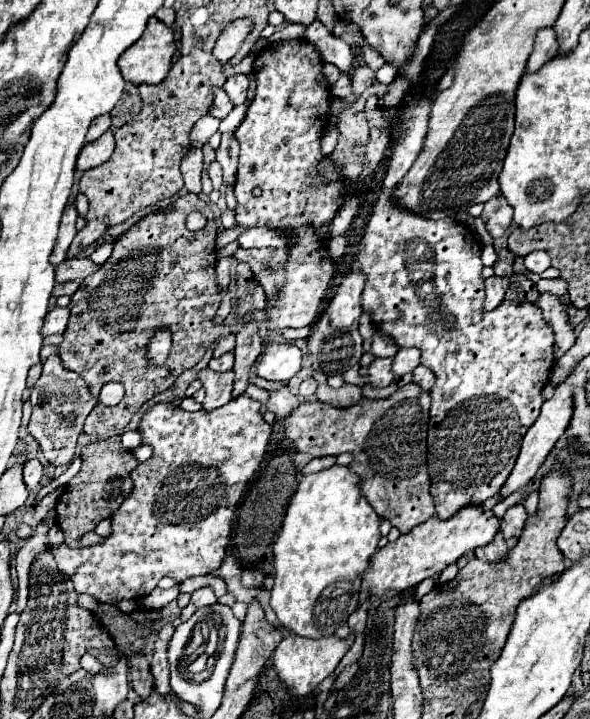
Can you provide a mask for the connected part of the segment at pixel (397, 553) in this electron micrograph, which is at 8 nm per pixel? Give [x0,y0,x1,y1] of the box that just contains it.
[360,506,500,604]

